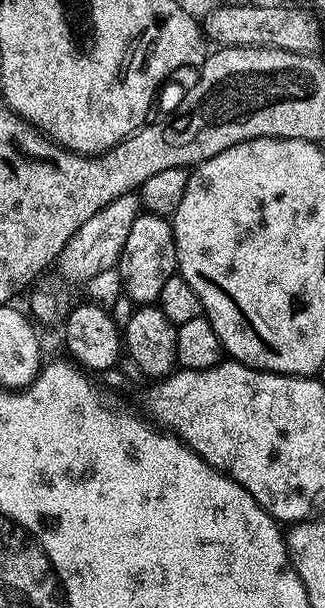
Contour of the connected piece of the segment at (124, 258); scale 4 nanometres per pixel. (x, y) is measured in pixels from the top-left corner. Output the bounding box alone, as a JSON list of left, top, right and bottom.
[115,214,177,306]

